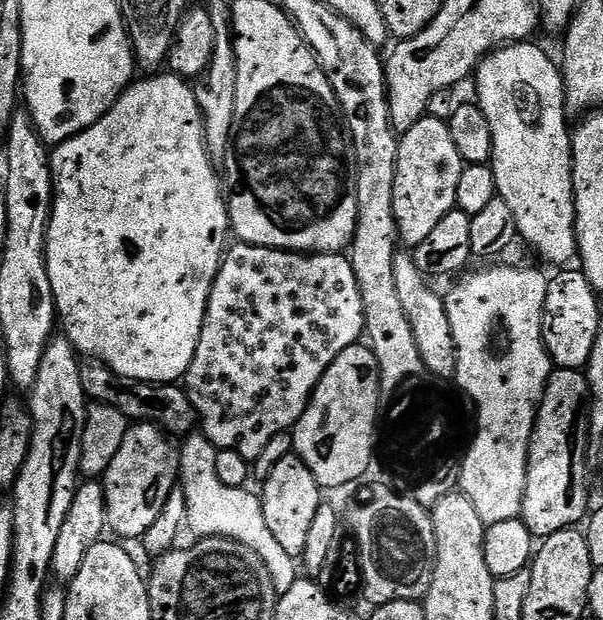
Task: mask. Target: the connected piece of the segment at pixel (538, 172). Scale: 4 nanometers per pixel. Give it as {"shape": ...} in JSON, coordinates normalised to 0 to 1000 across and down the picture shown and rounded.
{"shape":[[[884,66],[847,68],[842,74],[829,74],[824,81],[813,82],[798,100],[793,102],[789,115],[789,127],[793,126],[793,158],[789,168],[803,181],[803,187],[809,187],[809,206],[816,206],[816,252],[811,266],[819,271],[823,284],[823,303],[826,305],[826,318],[836,323],[836,329],[842,329],[842,335],[849,335],[849,348],[856,355],[856,368],[859,369],[859,384],[872,389],[896,415],[905,423],[932,423],[925,426],[939,426],[944,416],[954,415],[959,402],[959,389],[952,379],[952,258],[949,253],[949,210],[942,202],[939,205],[939,190],[942,192],[942,179],[939,174],[939,144],[932,134],[932,116],[924,98],[919,100],[897,81],[892,74],[884,74]]]}

